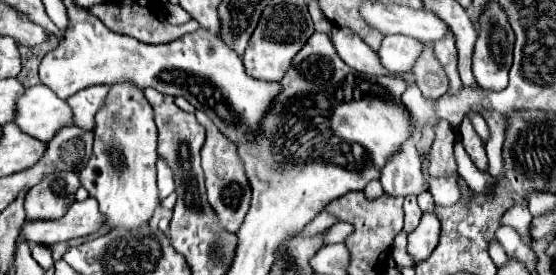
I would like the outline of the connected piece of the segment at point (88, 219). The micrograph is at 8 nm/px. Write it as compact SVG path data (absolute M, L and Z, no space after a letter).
M87 198L83 202L71 204L65 216L57 220L41 220L41 222L25 220L25 224L21 226L19 238L33 244L49 246L55 242L67 242L73 238L89 236L103 226L101 222L103 218L95 198Z

